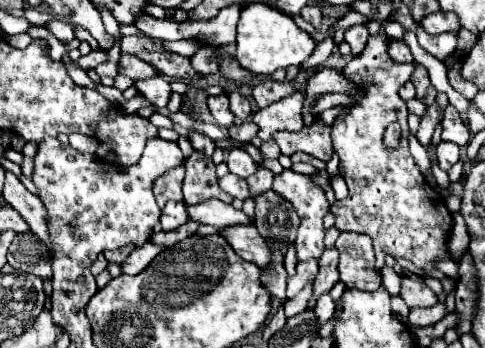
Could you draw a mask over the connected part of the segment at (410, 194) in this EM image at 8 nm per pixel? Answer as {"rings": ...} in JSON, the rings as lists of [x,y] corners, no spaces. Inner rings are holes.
{"rings":[[[384,31],[370,37],[366,49],[342,71],[362,95],[354,105],[344,107],[344,113],[340,113],[332,125],[334,151],[340,157],[340,171],[350,195],[344,201],[336,201],[330,211],[336,215],[336,227],[340,231],[356,231],[372,237],[378,271],[382,269],[386,255],[404,257],[422,269],[448,259],[452,215],[438,191],[426,183],[420,167],[408,151],[408,109],[406,101],[400,99],[398,89],[410,79],[416,63],[394,63],[386,53],[389,42]],[[394,121],[402,125],[402,143],[398,151],[386,151],[382,135]]]}

